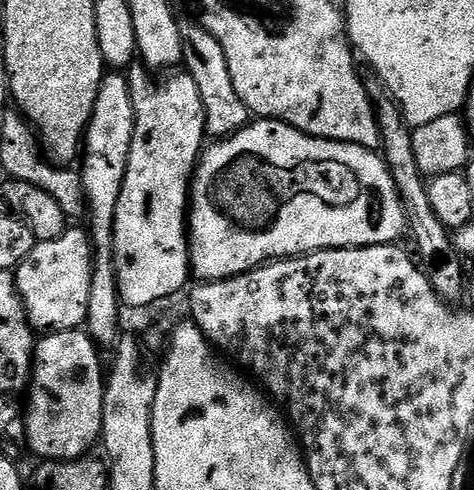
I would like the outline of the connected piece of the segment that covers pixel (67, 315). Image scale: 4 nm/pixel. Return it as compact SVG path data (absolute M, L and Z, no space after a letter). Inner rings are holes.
M74 226L67 227L64 234L55 240L43 240L35 243L32 254L16 269L18 292L22 295L22 304L26 308L26 318L35 330L53 330L73 332L81 329L88 314L88 294L92 290L92 270L94 269L94 250L89 235Z

